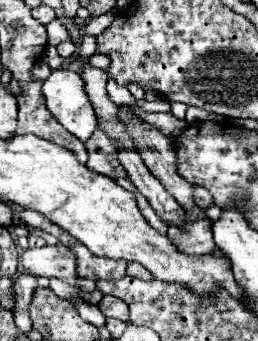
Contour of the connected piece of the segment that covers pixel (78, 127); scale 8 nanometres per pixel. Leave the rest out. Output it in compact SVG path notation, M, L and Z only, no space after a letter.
M68 69L52 71L42 85L48 111L82 143L96 131L98 121L86 97L84 81L78 73Z

